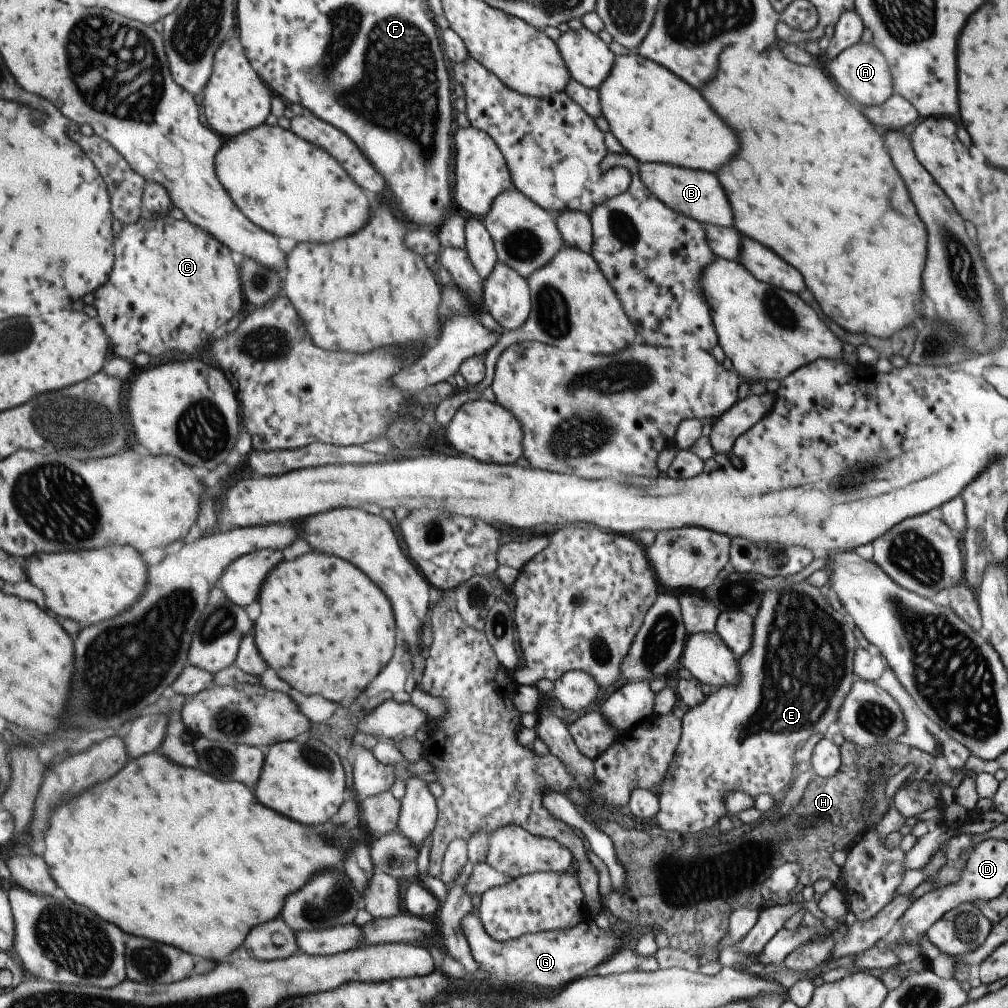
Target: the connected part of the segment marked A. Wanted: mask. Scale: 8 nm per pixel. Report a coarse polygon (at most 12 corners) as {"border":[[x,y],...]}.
{"border":[[859,41],[830,60],[831,80],[859,108],[895,94],[888,62]]}

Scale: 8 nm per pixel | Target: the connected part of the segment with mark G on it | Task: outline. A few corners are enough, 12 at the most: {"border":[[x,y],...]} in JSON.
{"border":[[466,914],[476,966],[503,984],[562,989],[627,940],[591,920],[503,942]]}

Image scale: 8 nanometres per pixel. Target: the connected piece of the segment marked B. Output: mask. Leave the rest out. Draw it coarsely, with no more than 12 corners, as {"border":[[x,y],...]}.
{"border":[[639,163],[643,186],[673,212],[731,226],[713,174]]}

